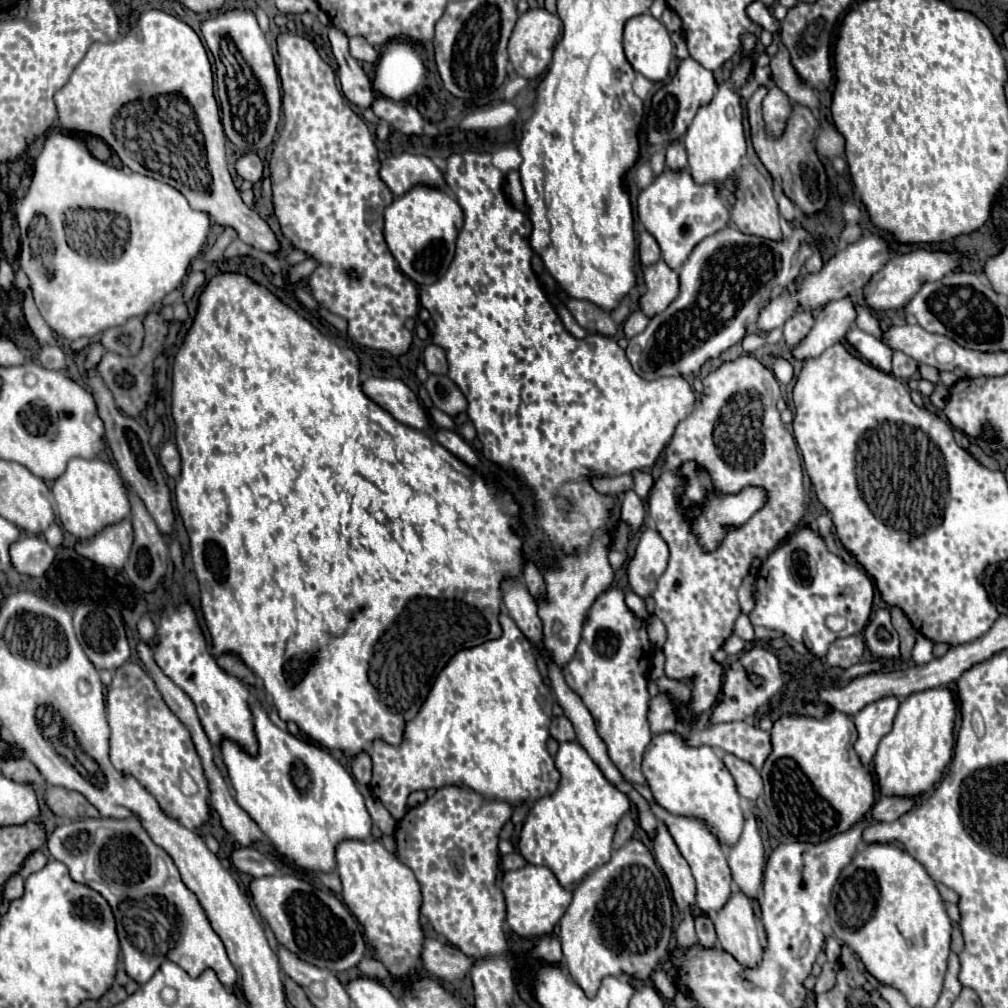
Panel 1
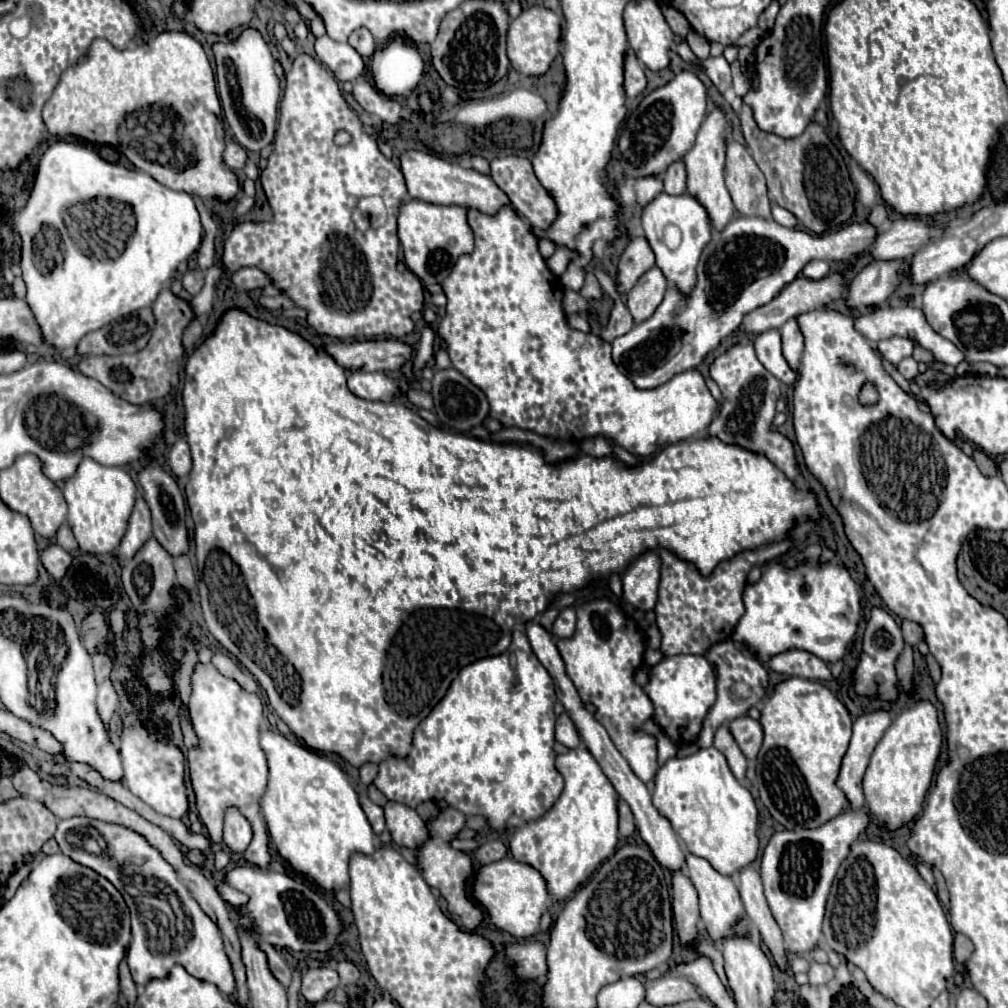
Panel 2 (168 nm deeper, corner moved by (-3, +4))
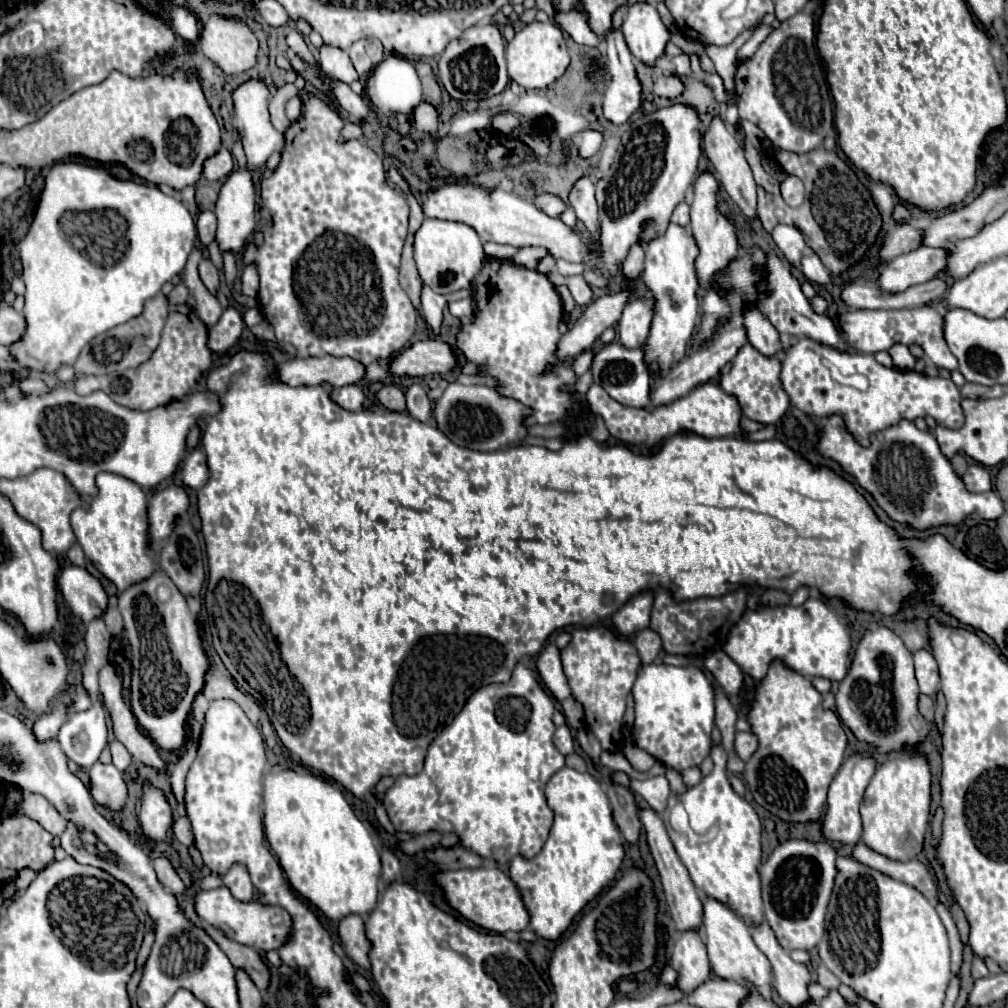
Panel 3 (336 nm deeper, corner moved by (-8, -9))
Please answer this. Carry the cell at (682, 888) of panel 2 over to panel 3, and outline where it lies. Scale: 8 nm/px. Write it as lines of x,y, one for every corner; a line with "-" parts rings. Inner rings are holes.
699,930
679,932
679,938
673,944
671,968
679,974
679,988
691,992
711,976
711,966
705,950
705,942

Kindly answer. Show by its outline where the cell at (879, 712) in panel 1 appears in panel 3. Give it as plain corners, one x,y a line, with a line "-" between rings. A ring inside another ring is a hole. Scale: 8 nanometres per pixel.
853,752
839,768
835,780
829,786
829,794
827,794
827,816
823,820
823,834
825,838
829,838
831,842
841,842
841,844
857,844
861,834
863,834
863,826
861,826
861,816
859,816
859,804
863,798
863,792
871,780
871,776
875,774
877,768
877,760
871,756
863,756
861,752

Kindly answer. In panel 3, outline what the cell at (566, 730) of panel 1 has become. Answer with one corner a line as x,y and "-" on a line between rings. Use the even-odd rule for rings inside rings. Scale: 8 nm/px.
567,724
559,726
555,730
555,748
559,748
559,752
563,756
569,756
569,754
575,752
575,738
573,738
573,732

